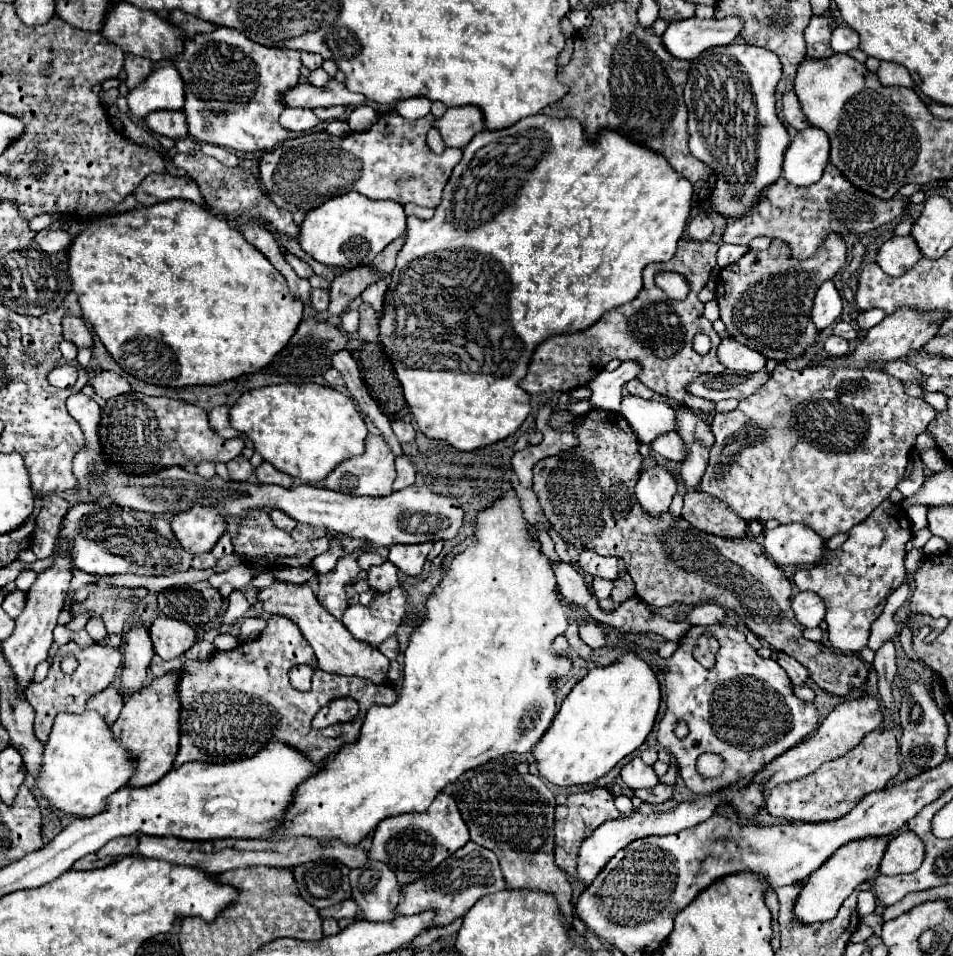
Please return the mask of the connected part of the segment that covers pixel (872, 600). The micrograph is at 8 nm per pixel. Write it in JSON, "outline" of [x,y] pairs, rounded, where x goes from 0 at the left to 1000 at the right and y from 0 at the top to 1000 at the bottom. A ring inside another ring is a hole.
{"outline":[[[929,523],[924,529],[920,529],[920,533],[916,533],[916,538],[908,546],[895,550],[895,554],[891,554],[889,559],[891,559],[891,563],[882,573],[868,575],[859,590],[845,592],[845,594],[836,596],[832,607],[838,613],[838,617],[853,617],[866,630],[866,636],[868,636],[866,651],[870,655],[868,663],[870,663],[872,676],[882,680],[882,682],[901,682],[910,676],[914,653],[927,640],[931,623],[952,605],[948,586],[950,586],[950,579],[952,579],[950,571],[956,565],[956,548],[954,548],[954,544],[950,540],[950,533],[945,529]]]}

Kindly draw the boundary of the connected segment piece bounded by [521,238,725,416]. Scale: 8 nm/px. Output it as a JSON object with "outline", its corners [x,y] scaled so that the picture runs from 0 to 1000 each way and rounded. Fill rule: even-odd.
{"outline":[[[715,249],[708,268],[702,274],[681,276],[675,282],[675,301],[668,308],[668,312],[635,326],[626,339],[622,339],[620,343],[612,347],[580,351],[580,354],[574,354],[570,360],[566,360],[555,381],[555,389],[547,400],[547,406],[553,408],[555,412],[597,410],[622,397],[631,389],[631,383],[635,383],[643,374],[671,377],[675,383],[671,397],[679,406],[710,418],[712,423],[727,429],[729,433],[744,435],[750,427],[750,421],[723,412],[721,404],[723,400],[727,400],[727,395],[733,395],[736,391],[750,391],[761,387],[752,379],[752,370],[750,370],[757,351],[748,345],[746,337],[738,331],[738,316],[731,312],[733,303],[742,297],[746,282],[752,278],[752,262],[754,262],[754,255]],[[692,282],[715,285],[725,295],[725,308],[721,310],[721,314],[706,316],[698,310],[696,303],[687,299],[685,289]],[[733,347],[746,354],[746,366],[738,372],[727,366],[727,354]]]}

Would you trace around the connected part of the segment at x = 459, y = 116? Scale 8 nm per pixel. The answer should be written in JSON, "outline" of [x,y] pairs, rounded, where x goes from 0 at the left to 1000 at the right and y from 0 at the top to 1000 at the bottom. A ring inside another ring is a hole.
{"outline":[[[484,111],[469,113],[469,117],[456,128],[463,136],[467,153],[488,155],[494,144],[509,134],[509,123],[503,111]]]}

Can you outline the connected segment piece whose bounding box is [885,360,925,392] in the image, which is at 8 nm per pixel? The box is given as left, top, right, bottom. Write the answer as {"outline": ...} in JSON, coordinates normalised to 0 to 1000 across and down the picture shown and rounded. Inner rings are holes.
{"outline":[[[937,377],[937,381],[933,379],[931,383],[929,383],[929,389],[933,389],[935,393],[939,393],[939,395],[943,395],[945,400],[960,400],[960,402],[964,402],[966,404],[966,408],[971,410],[971,406],[969,406],[969,400],[971,400],[971,395],[966,395],[966,391],[962,391],[962,385],[956,385],[952,379],[945,379],[945,377]]]}

